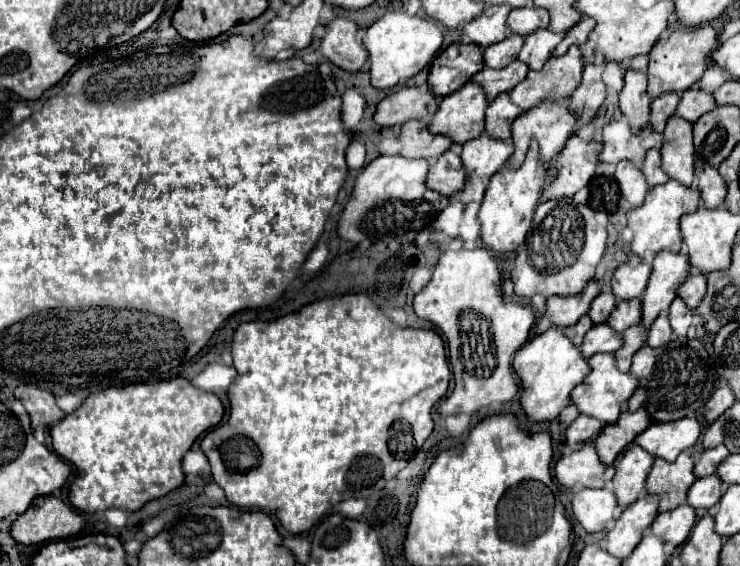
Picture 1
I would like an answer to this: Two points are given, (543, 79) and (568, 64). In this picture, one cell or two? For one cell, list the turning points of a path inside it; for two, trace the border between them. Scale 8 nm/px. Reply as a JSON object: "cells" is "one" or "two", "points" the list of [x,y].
{"cells":"one","points":[[552,69]]}

